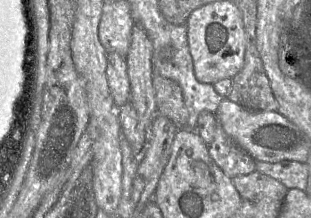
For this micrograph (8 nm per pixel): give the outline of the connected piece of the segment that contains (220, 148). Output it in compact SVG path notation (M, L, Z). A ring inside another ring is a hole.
M218 119L208 151L219 168L231 179L256 170L256 160L225 132Z

